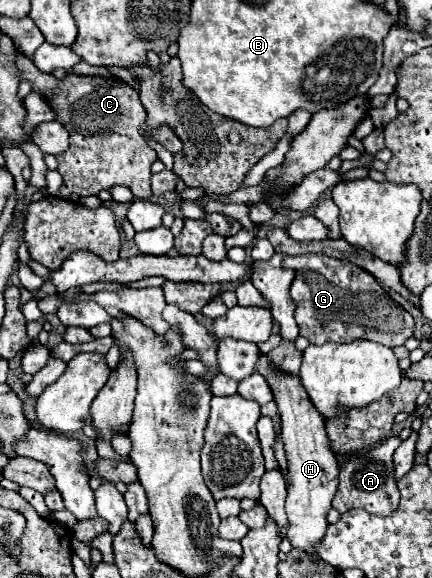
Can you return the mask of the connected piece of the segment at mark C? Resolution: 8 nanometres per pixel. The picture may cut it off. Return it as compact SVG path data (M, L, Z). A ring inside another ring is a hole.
M20 56L18 66L22 80L32 82L32 90L40 92L50 106L58 112L58 122L70 132L70 148L58 156L58 172L64 178L60 196L68 198L72 192L78 196L96 196L114 184L122 184L132 190L136 198L150 198L150 166L156 160L156 152L146 144L140 128L150 130L152 138L164 144L172 154L180 152L182 142L176 140L174 132L166 126L148 128L146 110L140 104L138 92L124 84L122 80L104 80L68 74L64 80L54 78L36 70L30 58Z

